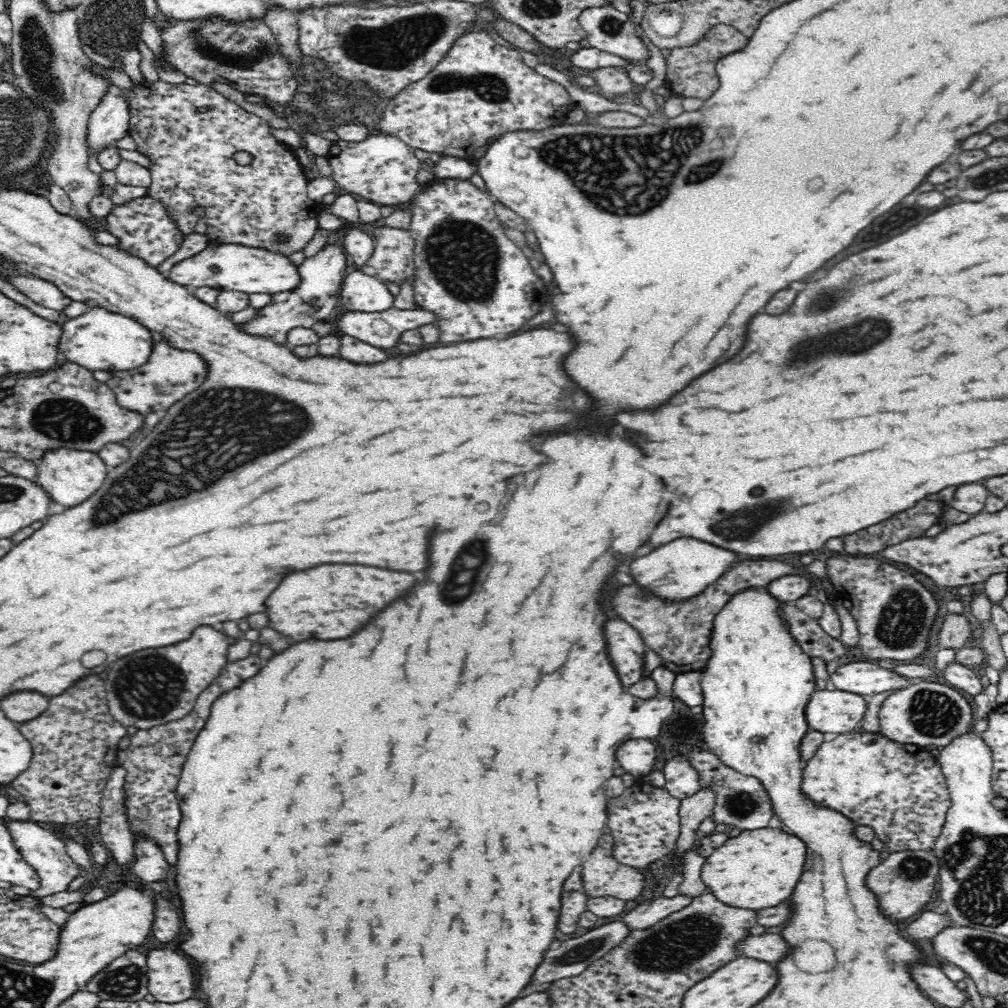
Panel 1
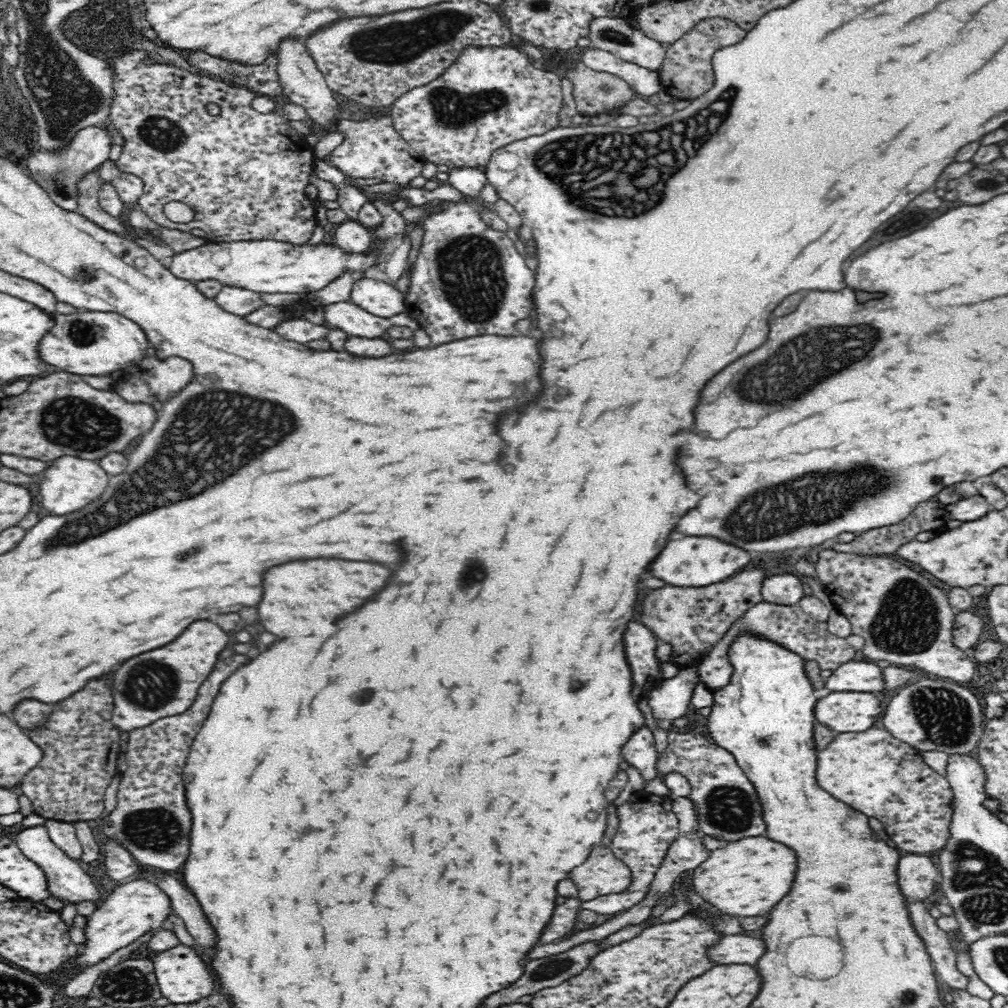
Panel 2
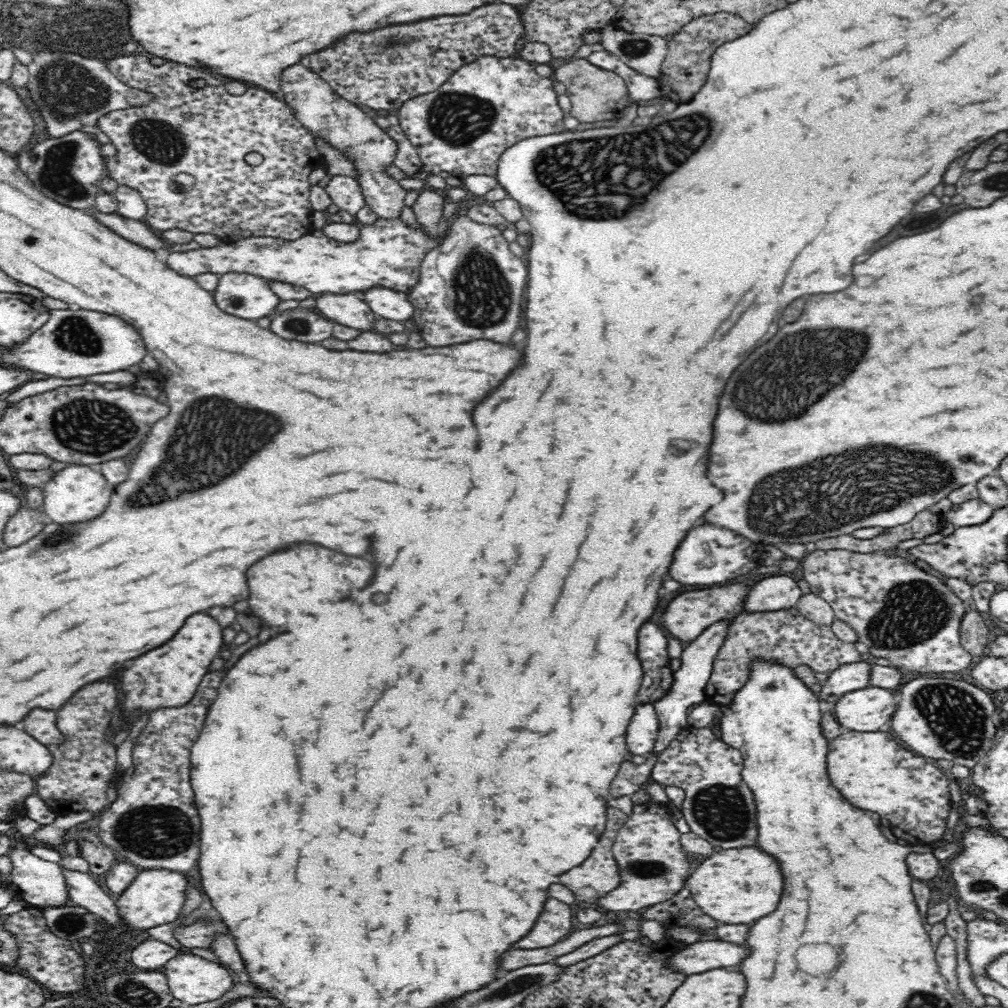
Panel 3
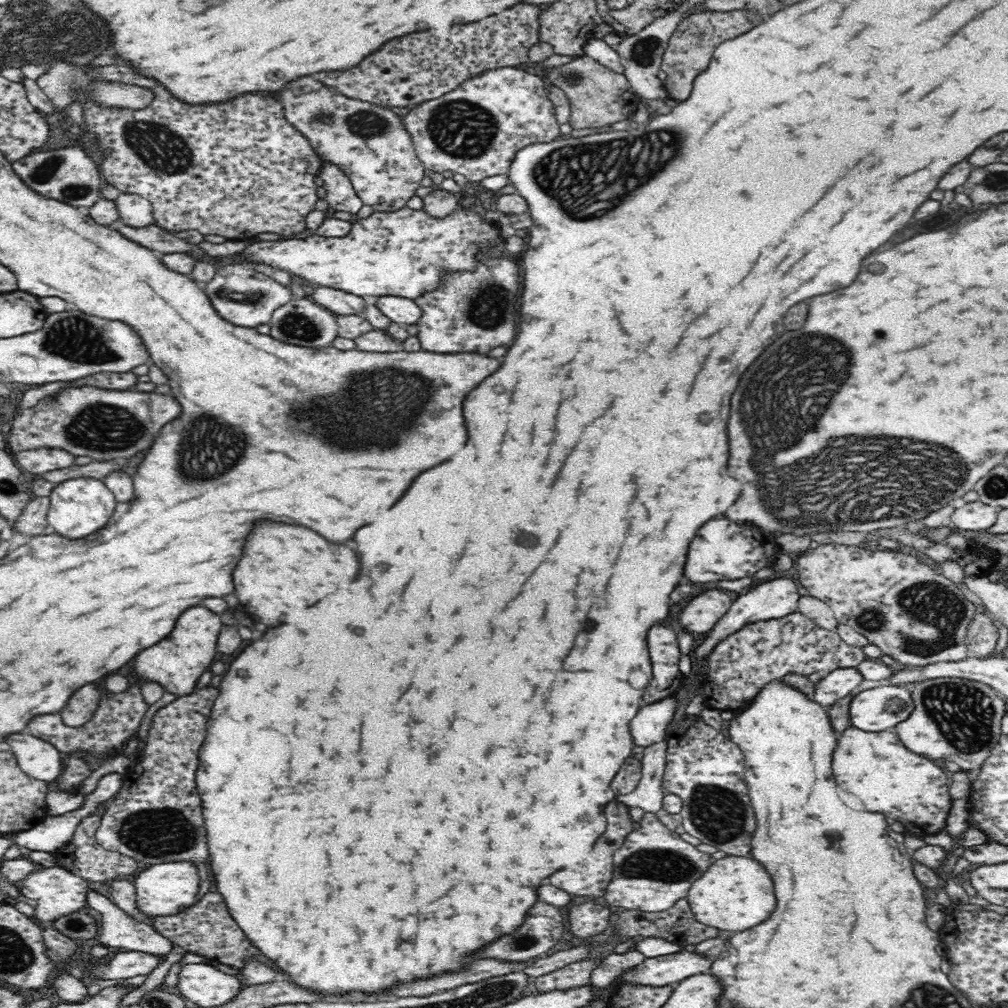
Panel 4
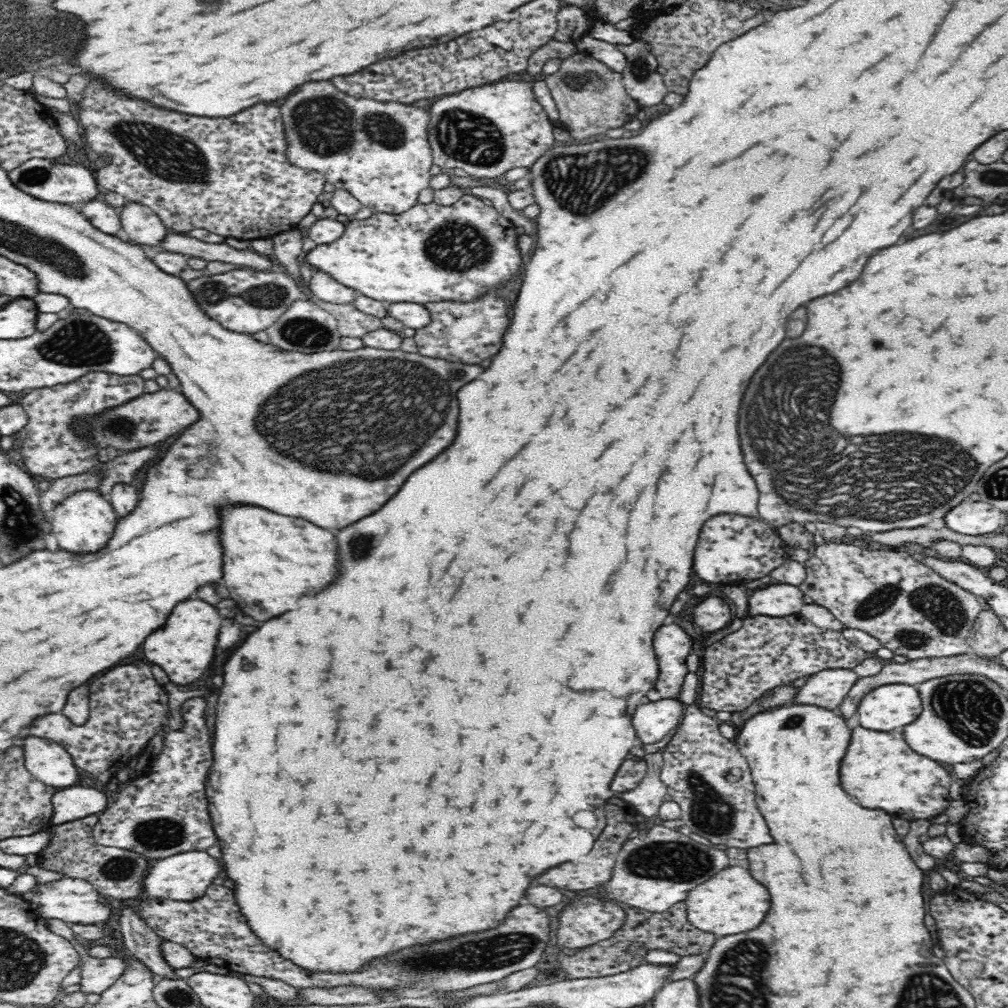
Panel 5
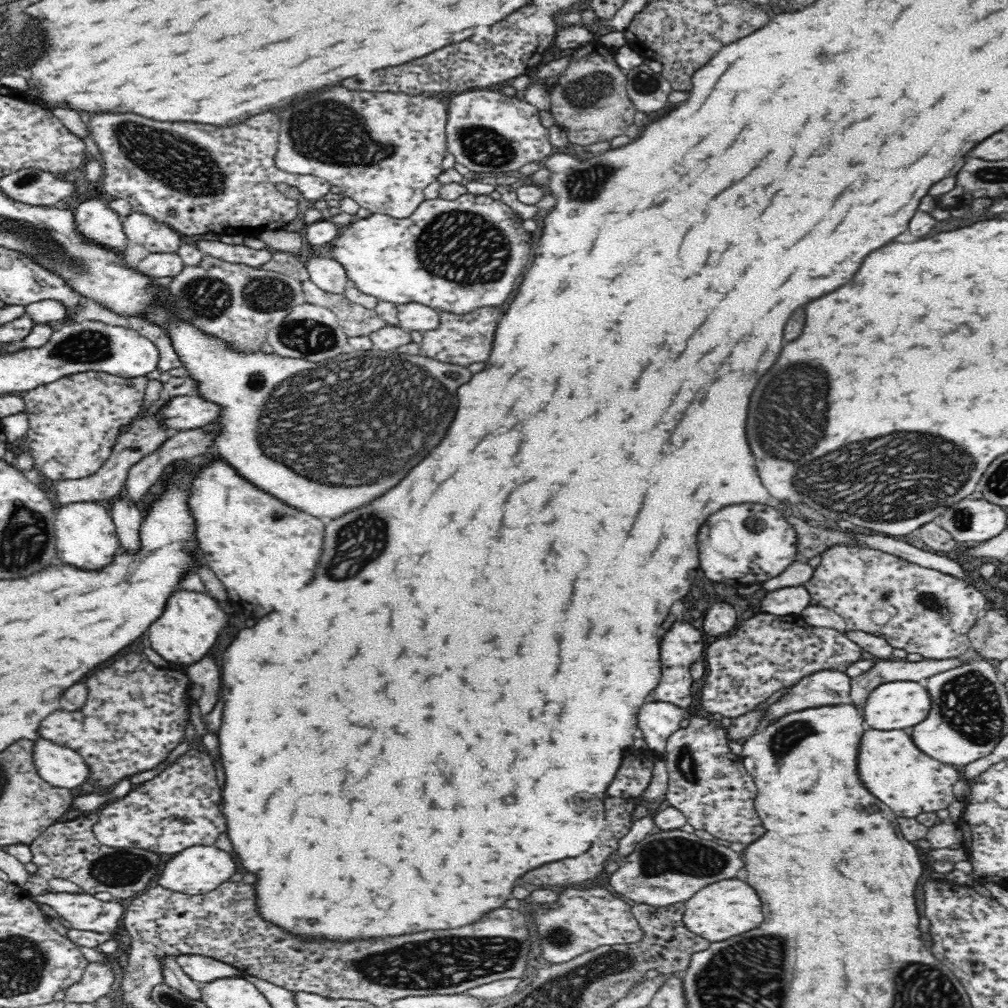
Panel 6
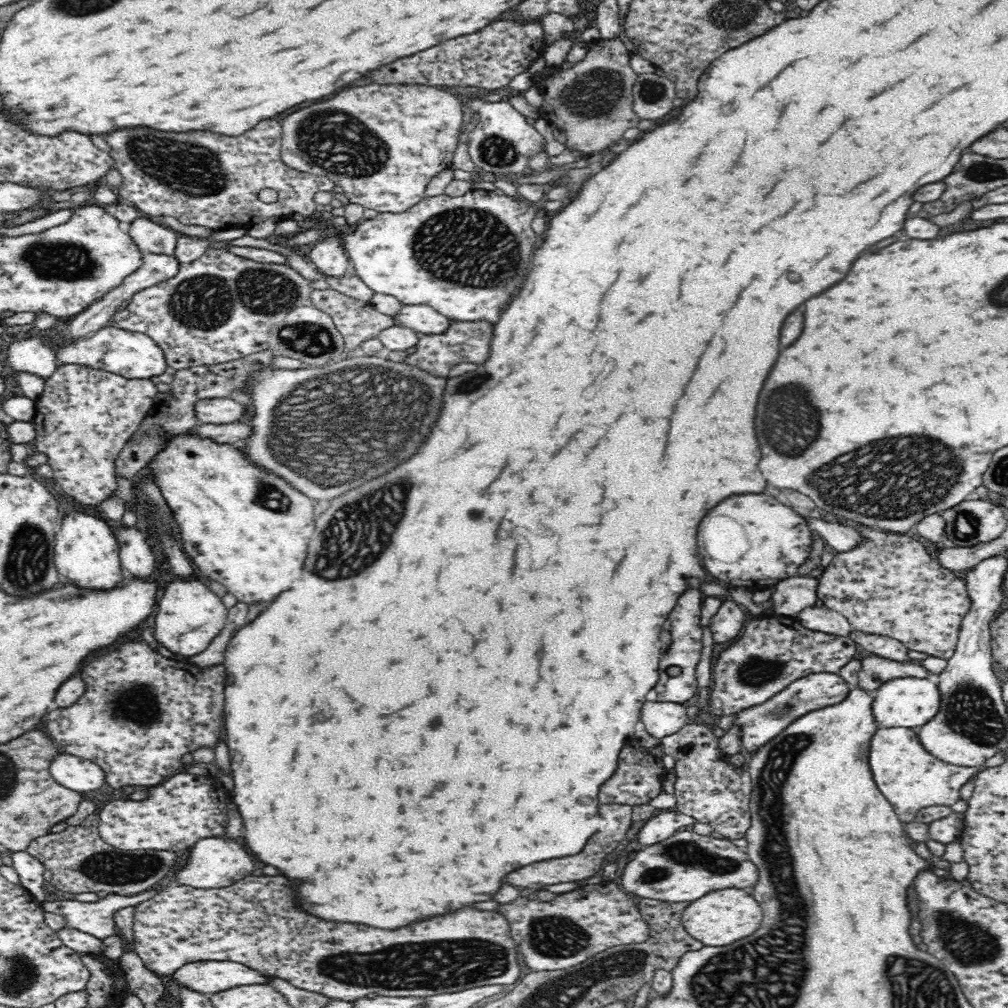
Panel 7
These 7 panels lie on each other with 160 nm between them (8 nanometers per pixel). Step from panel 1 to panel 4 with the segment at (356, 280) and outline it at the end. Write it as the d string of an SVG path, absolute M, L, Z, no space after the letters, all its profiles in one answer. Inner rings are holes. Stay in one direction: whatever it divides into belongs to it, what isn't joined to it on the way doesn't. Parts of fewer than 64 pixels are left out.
M390 294L390 296L378 296L372 301L392 323L400 322L403 326L417 324L418 318L422 316L422 309L410 298Z

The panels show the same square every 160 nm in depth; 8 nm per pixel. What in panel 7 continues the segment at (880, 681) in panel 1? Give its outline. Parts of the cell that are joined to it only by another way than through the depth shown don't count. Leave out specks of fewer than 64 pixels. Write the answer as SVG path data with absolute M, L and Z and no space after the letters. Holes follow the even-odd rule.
M822 671L791 682L784 690L762 704L741 710L737 713L735 724L742 729L742 753L748 755L760 746L764 746L770 738L781 734L782 730L792 724L796 718L800 718L812 710L820 710L825 706L842 702L850 692L850 688L852 688L850 684L846 684L839 674Z

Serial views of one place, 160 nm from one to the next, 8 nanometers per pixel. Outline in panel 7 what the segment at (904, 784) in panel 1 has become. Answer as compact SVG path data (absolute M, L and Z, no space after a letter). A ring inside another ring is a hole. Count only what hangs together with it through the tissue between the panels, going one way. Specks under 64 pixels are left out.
M906 727L880 728L874 734L874 740L870 742L870 768L872 776L882 790L882 794L890 800L896 814L902 818L902 822L912 822L916 813L926 806L950 807L959 800L960 788L966 782L974 779L983 768L962 767L946 764L932 754L928 754L922 744L918 742L918 736L914 730Z

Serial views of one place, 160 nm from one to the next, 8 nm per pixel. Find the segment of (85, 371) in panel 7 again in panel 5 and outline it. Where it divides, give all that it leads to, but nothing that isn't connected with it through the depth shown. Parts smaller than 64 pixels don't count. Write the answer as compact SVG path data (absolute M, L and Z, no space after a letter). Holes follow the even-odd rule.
M89 372L74 382L37 388L26 394L21 402L27 412L28 422L24 426L26 438L18 449L24 465L32 475L48 480L57 480L80 475L96 467L98 447L78 439L68 424L74 418L94 416L110 406L120 406L144 394L144 379L139 375L120 377L112 373Z

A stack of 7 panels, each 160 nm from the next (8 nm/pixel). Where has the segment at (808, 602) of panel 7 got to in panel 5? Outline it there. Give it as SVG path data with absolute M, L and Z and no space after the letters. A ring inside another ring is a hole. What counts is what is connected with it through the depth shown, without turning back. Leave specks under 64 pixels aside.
M771 584L748 598L746 616L785 617L799 612L803 594L793 584Z

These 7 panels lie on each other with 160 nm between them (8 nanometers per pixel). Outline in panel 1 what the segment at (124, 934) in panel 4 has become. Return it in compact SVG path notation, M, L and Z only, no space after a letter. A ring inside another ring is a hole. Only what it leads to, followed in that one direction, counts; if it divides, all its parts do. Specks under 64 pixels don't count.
M11 820L6 822L8 832L14 841L14 846L22 855L22 859L38 873L41 885L33 892L33 896L50 896L56 892L64 892L70 882L76 880L80 865L71 859L67 853L65 842L56 837L50 830L43 828L32 820Z

